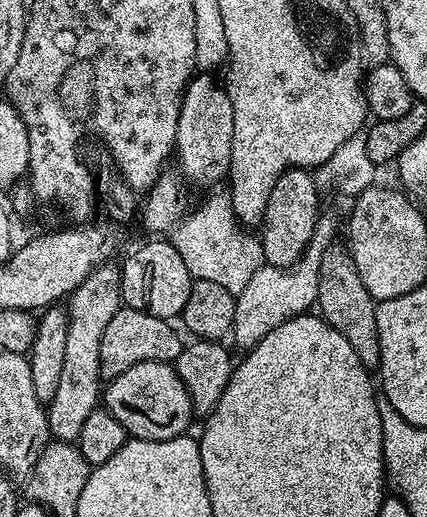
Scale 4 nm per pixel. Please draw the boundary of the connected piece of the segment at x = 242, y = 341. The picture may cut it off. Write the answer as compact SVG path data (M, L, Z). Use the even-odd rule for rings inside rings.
M328 212L321 213L318 224L314 228L314 236L310 238L310 244L304 250L304 255L296 263L287 268L278 268L277 266L263 265L254 276L250 276L250 284L242 288L242 292L236 295L236 307L234 308L234 324L230 335L231 341L236 341L241 346L241 351L247 352L252 347L257 346L260 341L274 328L286 324L286 320L296 318L300 314L309 313L316 306L316 297L318 296L319 268L322 265L322 256L328 248L337 239L336 229L342 226L342 222Z

